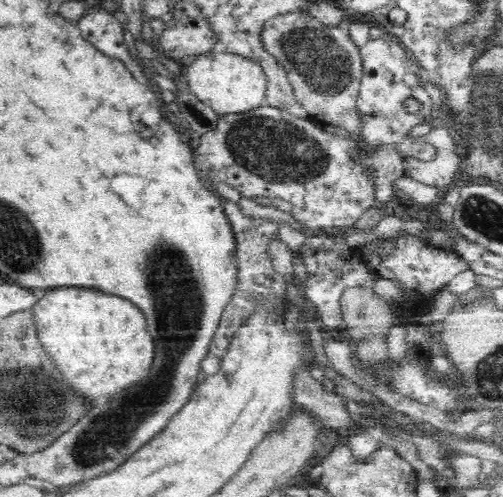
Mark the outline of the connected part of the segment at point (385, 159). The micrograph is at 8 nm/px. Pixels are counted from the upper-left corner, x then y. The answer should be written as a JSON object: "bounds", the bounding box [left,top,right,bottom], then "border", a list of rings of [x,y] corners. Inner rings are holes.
{"bounds":[365,144,405,206],"border":[[[382,144],[371,154],[365,154],[366,166],[375,170],[375,205],[382,206],[394,196],[395,183],[405,176],[405,158],[395,144]]]}

